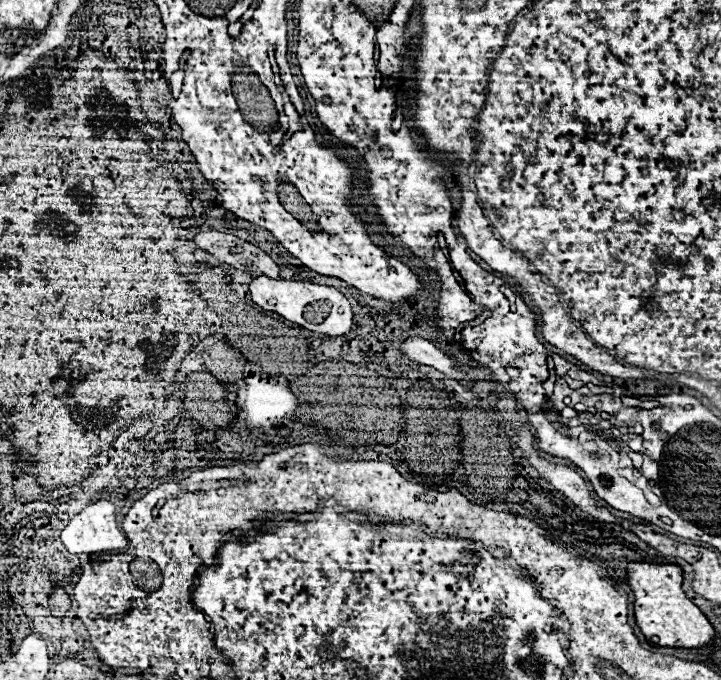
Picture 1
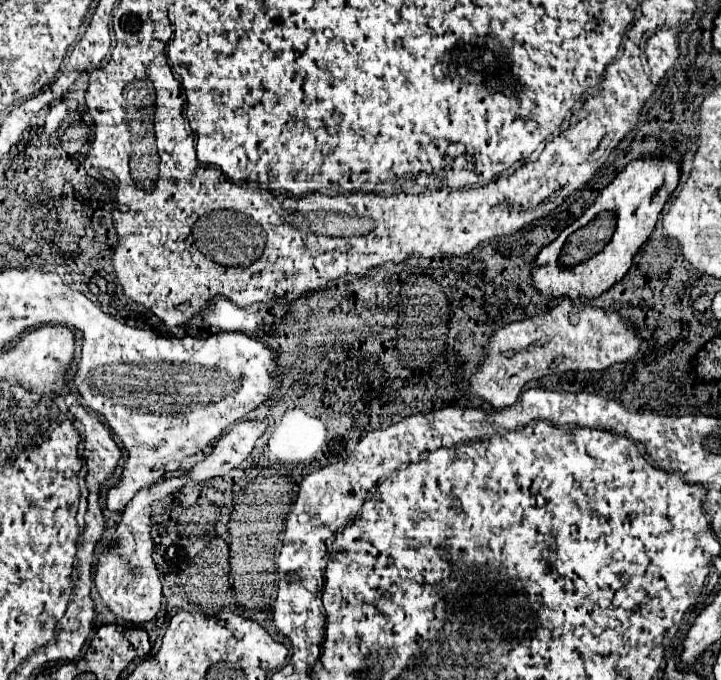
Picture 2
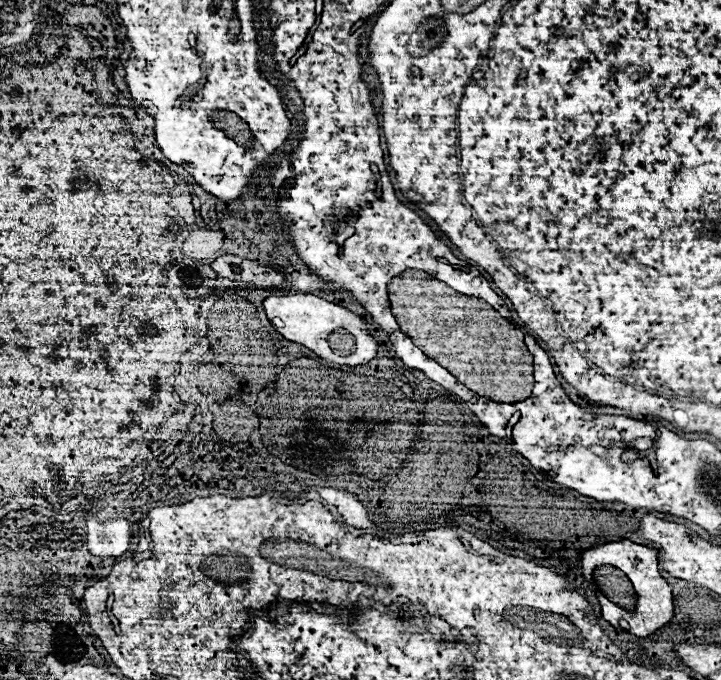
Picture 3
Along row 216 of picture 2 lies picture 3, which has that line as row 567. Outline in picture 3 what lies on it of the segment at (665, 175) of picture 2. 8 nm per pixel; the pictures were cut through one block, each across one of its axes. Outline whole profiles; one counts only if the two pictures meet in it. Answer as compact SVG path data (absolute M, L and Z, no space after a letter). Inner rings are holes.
M620 540L620 542L608 542L602 546L588 548L580 554L582 576L588 582L594 581L592 570L602 564L610 564L610 566L620 568L630 578L634 592L636 592L636 606L634 606L634 610L628 612L628 610L616 606L597 590L596 596L600 604L601 617L604 620L616 628L626 628L630 634L636 634L636 636L648 636L672 620L672 614L674 614L672 612L674 610L672 608L672 590L670 590L668 582L658 572L658 552L654 548L646 548L646 546L634 544L630 540Z

